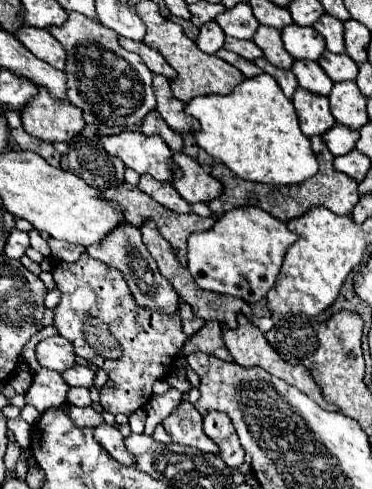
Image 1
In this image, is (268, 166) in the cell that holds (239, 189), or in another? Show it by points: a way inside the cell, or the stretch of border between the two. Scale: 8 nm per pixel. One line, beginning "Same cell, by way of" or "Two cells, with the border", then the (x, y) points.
Two cells, with the border (215, 162), (225, 164), (236, 176), (253, 183), (283, 186), (299, 184), (306, 180)

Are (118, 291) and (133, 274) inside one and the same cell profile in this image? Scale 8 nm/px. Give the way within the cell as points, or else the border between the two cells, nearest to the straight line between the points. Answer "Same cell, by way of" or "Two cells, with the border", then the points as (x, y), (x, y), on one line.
Two cells, with the border (95, 258), (121, 272), (129, 286), (130, 292), (132, 292), (133, 299), (141, 307), (154, 311)

